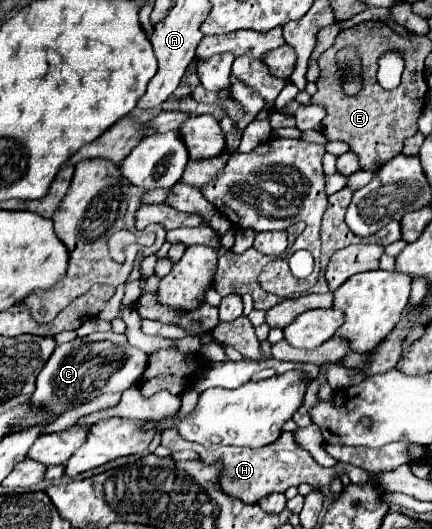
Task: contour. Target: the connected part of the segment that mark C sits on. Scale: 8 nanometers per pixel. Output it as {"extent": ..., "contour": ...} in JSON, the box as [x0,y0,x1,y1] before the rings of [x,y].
{"extent":[30,331,148,421],"contour":[[[108,331],[108,333],[92,333],[88,337],[76,337],[70,343],[58,345],[46,367],[42,367],[36,389],[30,395],[30,405],[34,409],[46,411],[50,421],[64,415],[70,409],[76,409],[104,393],[124,393],[128,387],[136,385],[144,367],[148,363],[148,355],[140,349],[132,347],[126,335]]]}

